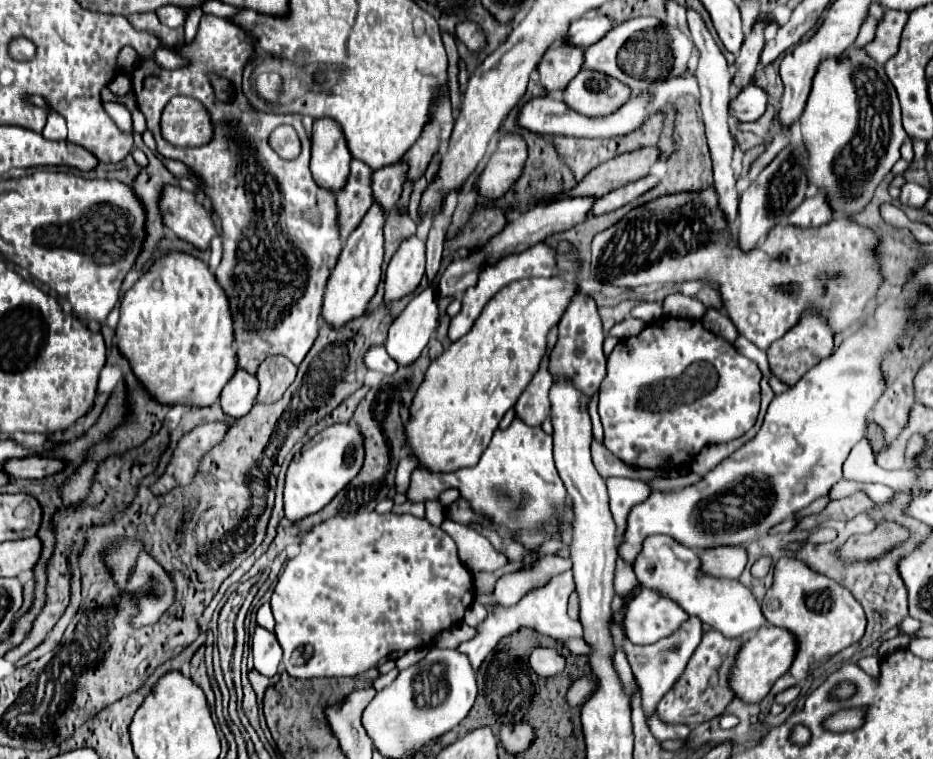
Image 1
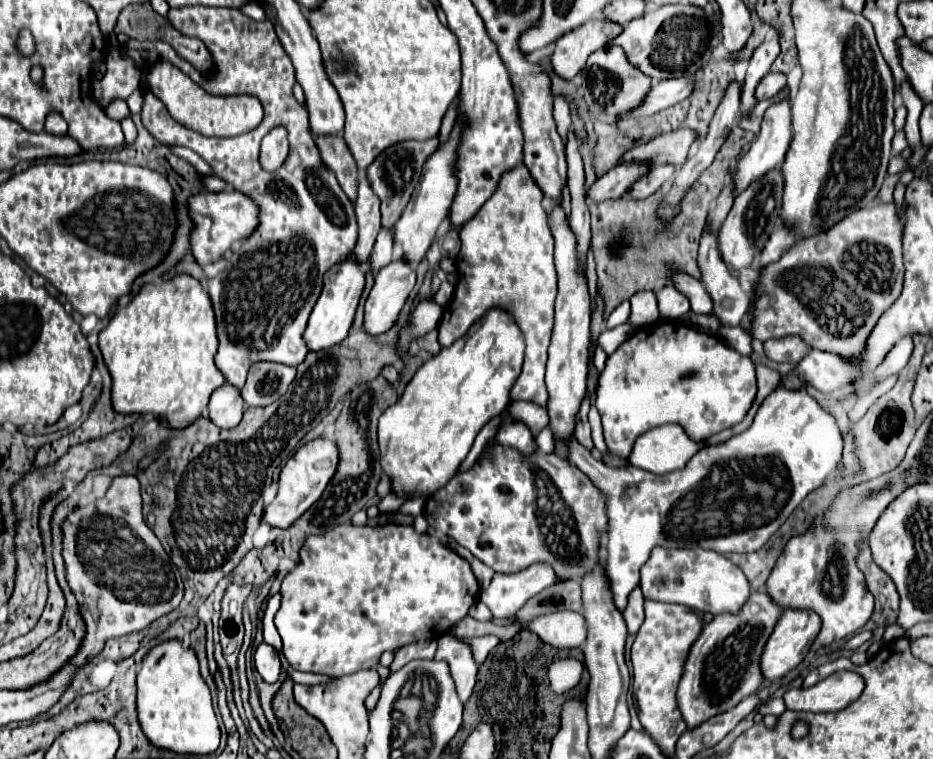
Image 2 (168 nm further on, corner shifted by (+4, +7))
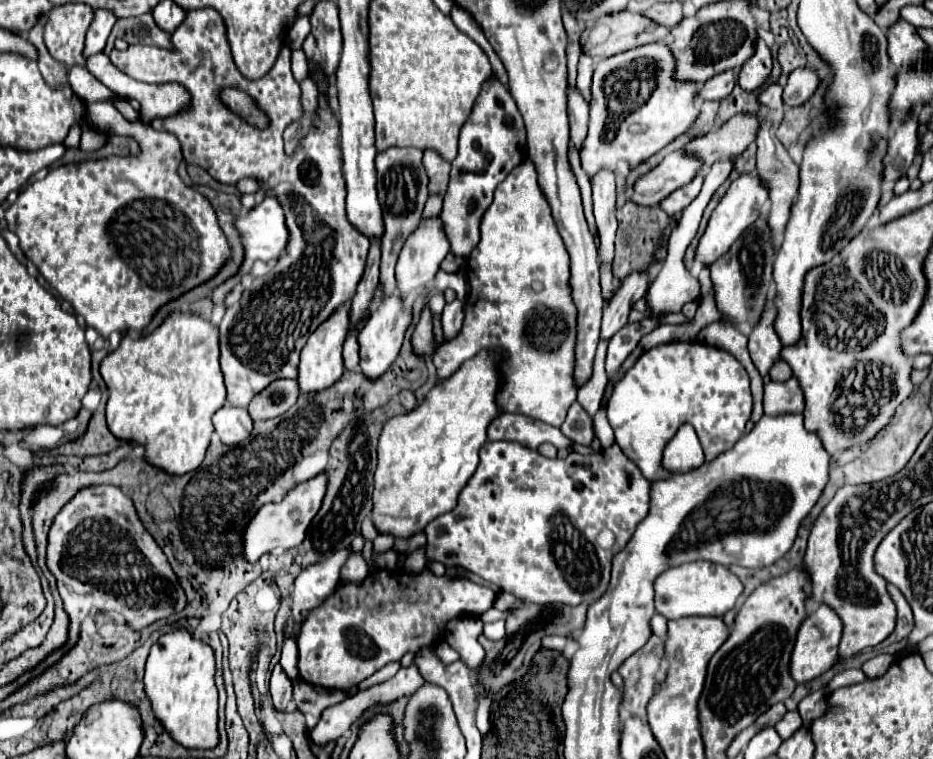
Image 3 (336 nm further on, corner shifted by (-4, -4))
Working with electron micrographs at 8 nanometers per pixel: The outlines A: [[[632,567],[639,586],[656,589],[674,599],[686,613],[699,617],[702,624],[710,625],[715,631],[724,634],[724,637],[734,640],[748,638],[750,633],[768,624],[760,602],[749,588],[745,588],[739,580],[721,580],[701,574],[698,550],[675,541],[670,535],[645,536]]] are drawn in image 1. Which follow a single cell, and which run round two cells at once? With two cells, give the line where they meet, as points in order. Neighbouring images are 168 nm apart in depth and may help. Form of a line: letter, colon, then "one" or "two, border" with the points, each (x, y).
A: one

